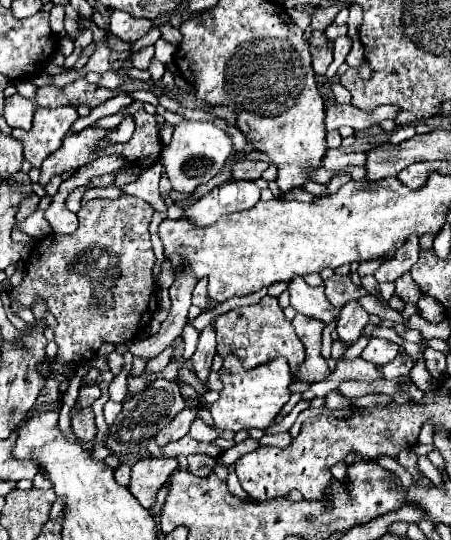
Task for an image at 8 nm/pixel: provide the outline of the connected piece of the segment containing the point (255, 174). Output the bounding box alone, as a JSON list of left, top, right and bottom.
[233,161,269,179]

